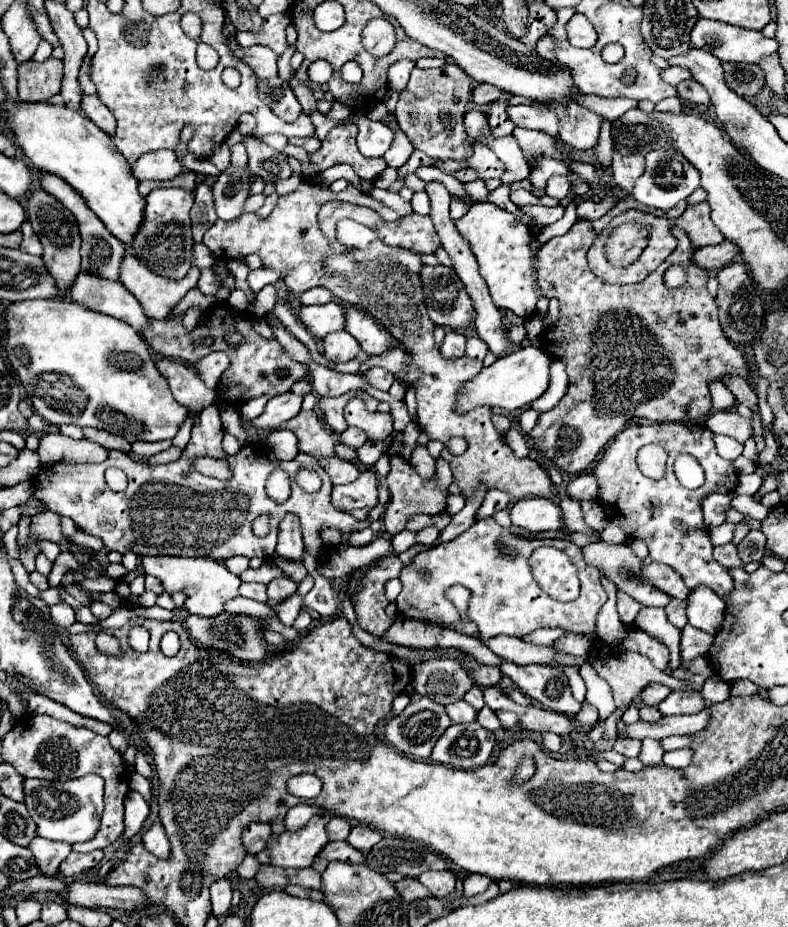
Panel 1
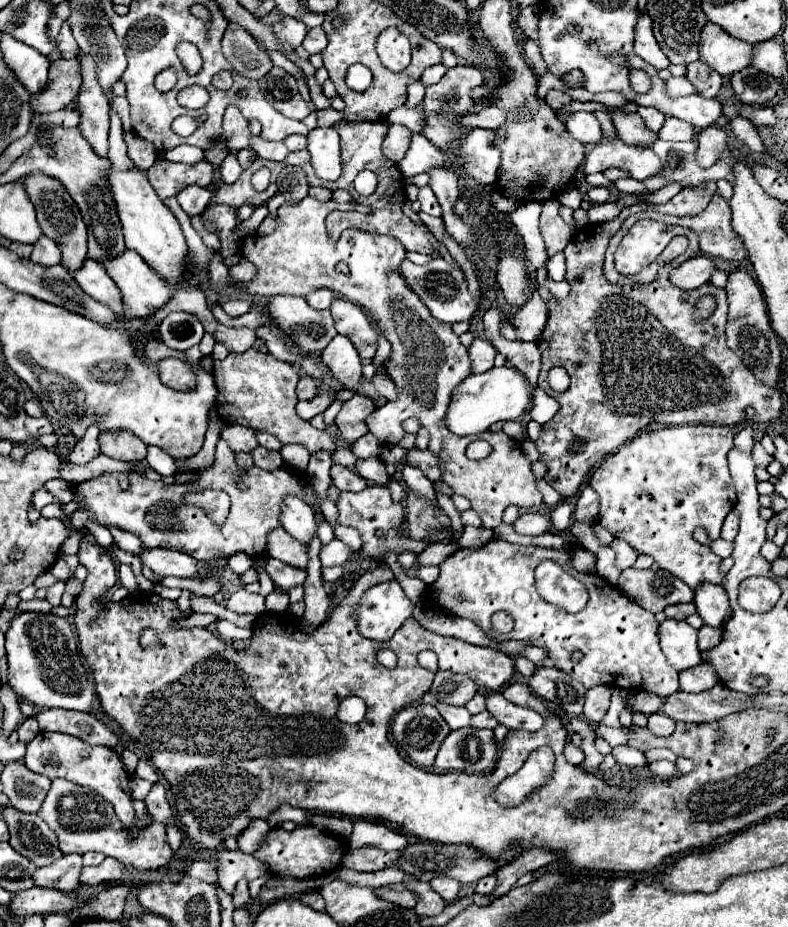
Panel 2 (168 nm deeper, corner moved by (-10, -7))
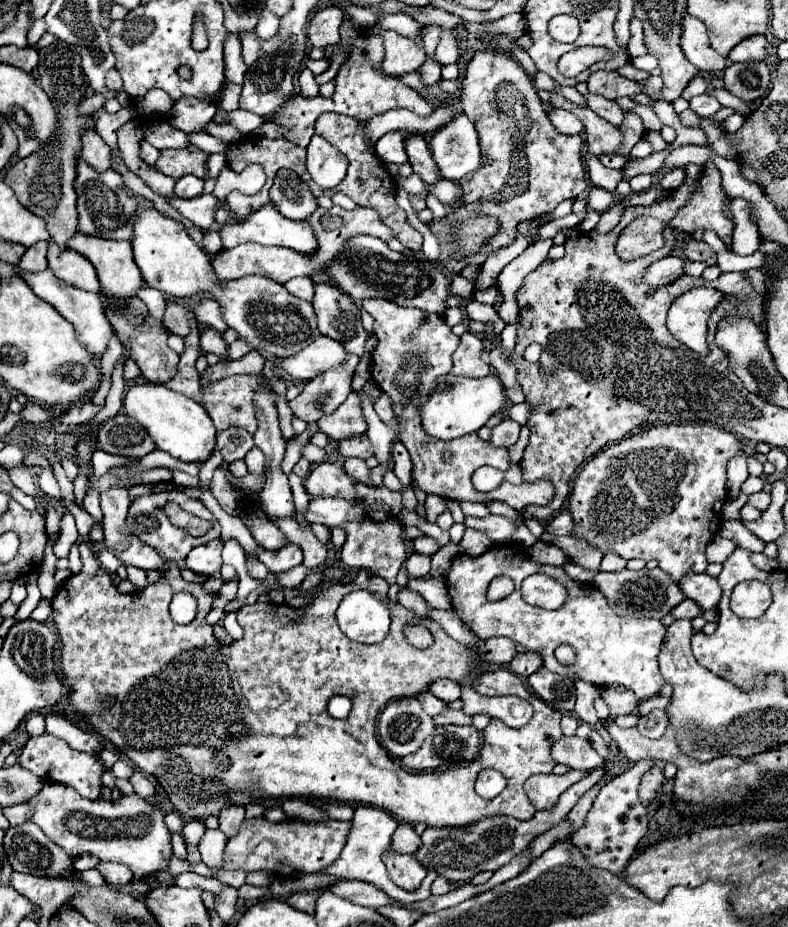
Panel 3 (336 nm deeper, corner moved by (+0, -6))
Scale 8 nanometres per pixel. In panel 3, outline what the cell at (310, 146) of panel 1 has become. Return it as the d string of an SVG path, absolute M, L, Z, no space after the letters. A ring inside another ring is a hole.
M316 134L312 136L306 150L308 150L306 170L310 172L312 180L318 186L334 188L336 184L340 184L340 180L344 180L348 160L336 146L332 146L328 140Z

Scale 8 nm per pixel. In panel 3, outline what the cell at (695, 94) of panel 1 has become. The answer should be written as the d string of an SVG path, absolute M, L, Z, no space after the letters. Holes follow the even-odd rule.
M606 70L594 72L588 78L588 92L600 94L600 96L612 98L612 100L616 100L620 96L634 96L634 94L646 94L646 96L656 96L656 100L666 100L662 90L656 92L640 82L620 76L618 72L606 72Z

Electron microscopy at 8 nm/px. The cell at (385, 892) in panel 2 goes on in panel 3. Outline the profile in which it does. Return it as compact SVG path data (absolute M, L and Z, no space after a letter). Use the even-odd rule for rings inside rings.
M340 880L334 886L328 888L330 892L336 892L338 896L344 896L346 900L352 900L354 904L360 906L372 906L372 908L380 908L380 906L388 906L392 900L390 896L380 890L374 884L368 882L356 882L356 880Z

